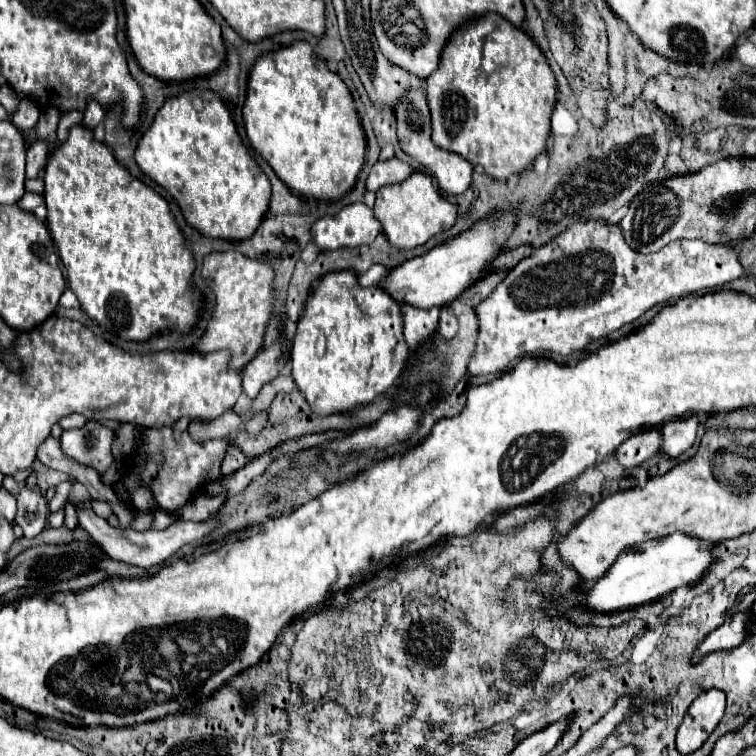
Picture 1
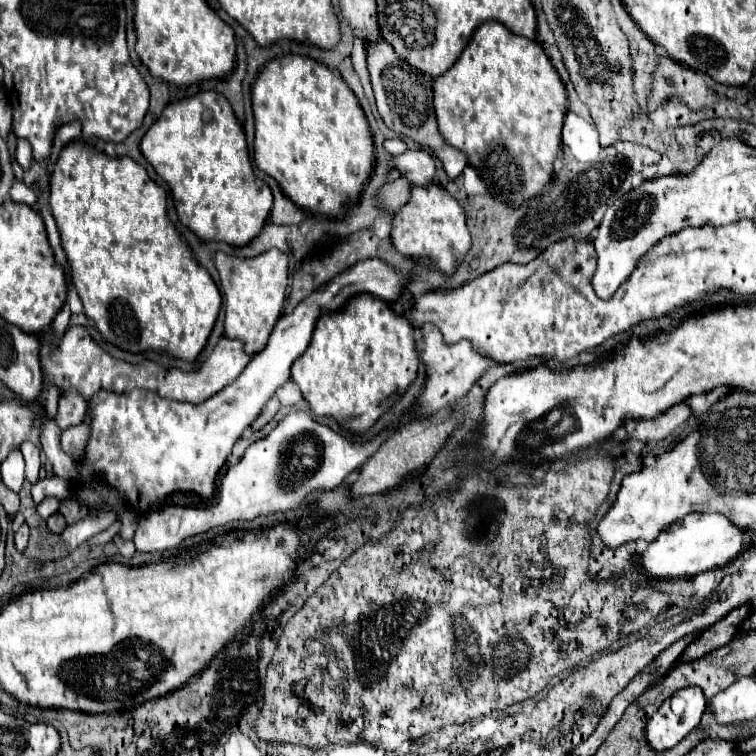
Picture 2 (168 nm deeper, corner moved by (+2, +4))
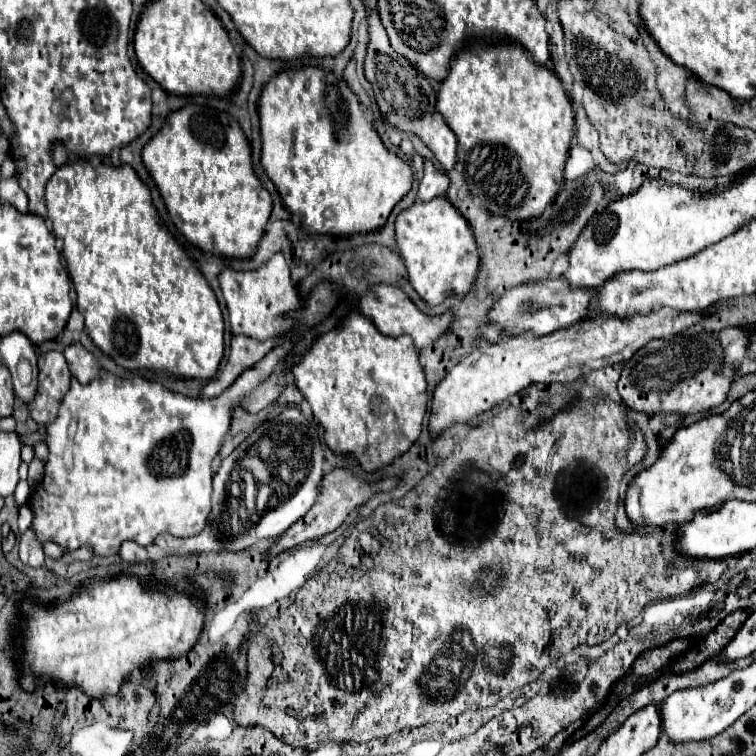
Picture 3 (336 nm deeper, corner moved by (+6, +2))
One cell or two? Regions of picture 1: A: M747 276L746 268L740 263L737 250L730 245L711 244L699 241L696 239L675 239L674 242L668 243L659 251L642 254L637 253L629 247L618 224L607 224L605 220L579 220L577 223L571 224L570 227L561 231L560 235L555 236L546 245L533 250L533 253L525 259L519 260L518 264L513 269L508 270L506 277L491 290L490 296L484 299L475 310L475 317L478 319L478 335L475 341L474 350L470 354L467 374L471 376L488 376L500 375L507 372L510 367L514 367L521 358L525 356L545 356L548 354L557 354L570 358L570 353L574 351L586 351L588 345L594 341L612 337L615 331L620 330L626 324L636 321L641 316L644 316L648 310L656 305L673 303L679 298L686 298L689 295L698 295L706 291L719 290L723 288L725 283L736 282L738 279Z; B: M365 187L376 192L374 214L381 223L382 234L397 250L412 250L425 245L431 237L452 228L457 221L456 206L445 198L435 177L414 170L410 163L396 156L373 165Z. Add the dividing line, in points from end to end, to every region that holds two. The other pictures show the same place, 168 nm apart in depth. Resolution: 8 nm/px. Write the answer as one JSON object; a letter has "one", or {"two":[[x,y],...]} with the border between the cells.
{"A":"one","B":{"two":[[414,172],[399,182],[392,182],[382,186],[377,192]]}}

